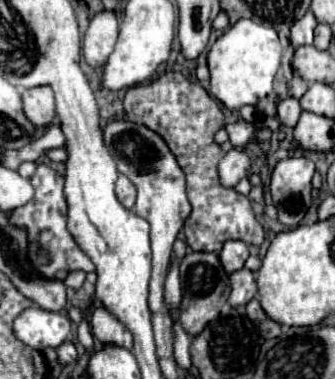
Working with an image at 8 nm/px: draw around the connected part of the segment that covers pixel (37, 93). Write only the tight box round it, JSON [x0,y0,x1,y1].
[22,87,56,129]

